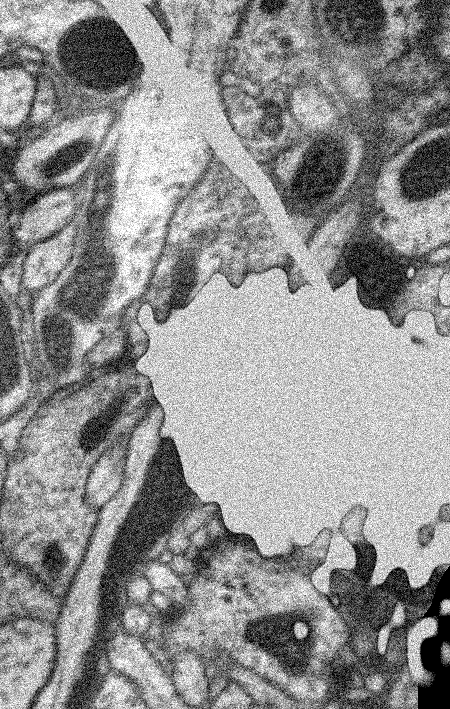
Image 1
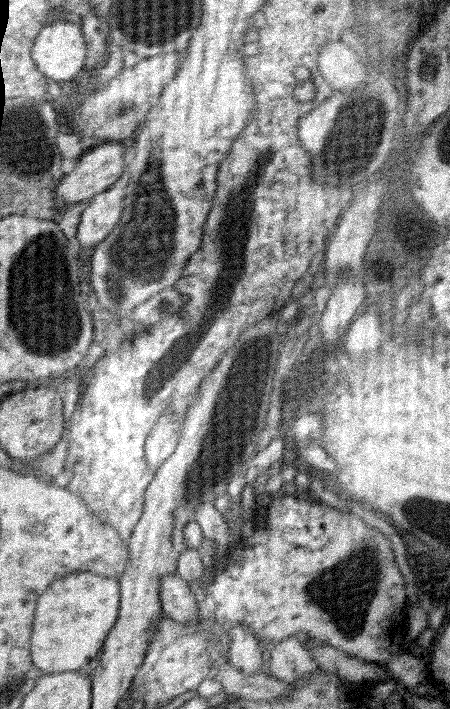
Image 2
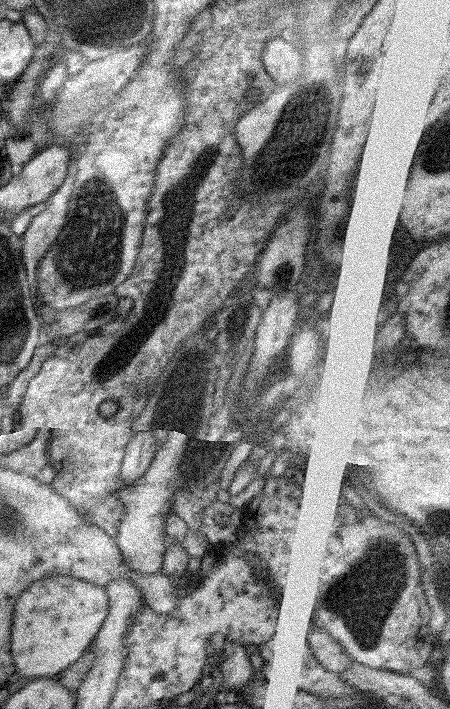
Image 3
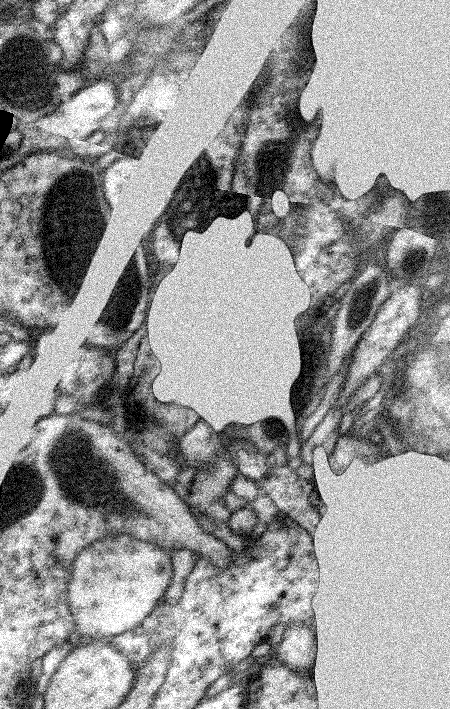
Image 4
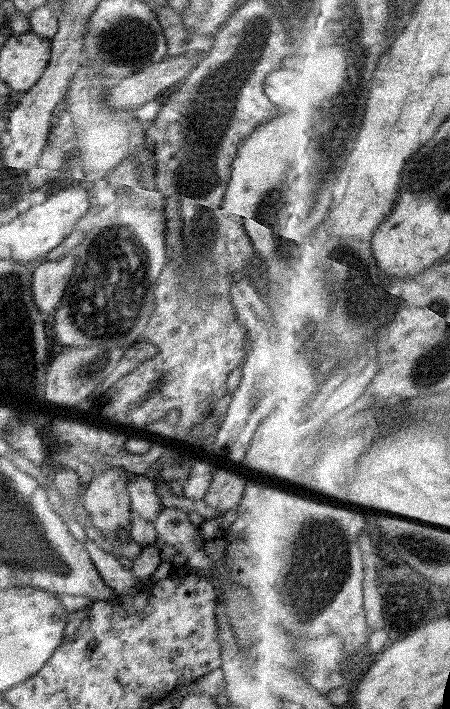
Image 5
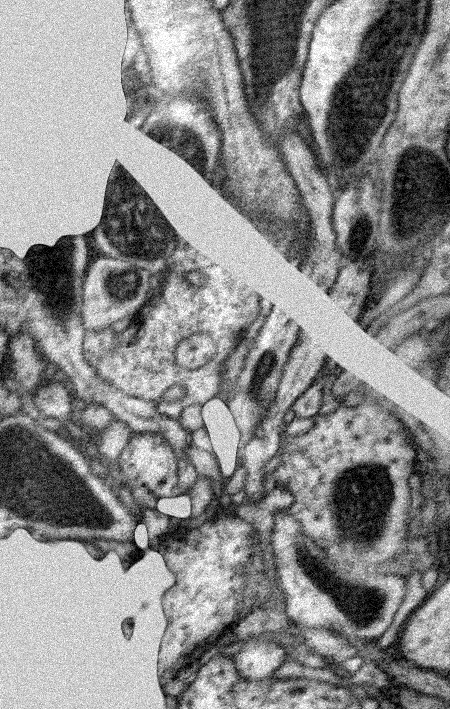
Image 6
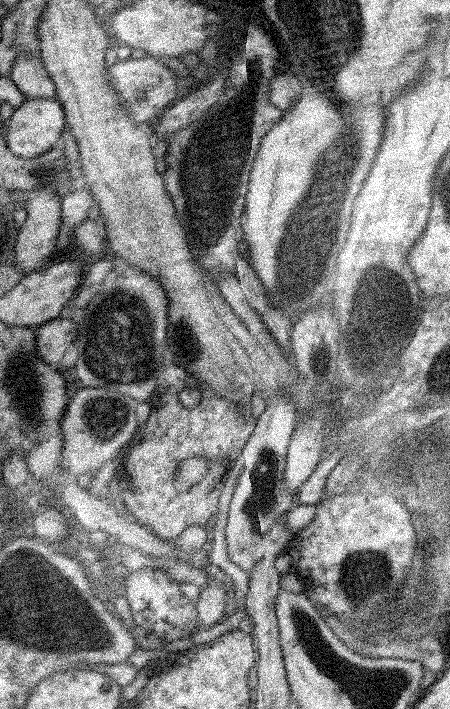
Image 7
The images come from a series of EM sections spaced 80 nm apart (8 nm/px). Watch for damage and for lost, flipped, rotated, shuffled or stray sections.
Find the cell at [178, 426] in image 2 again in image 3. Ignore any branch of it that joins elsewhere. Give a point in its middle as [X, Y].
[144, 446]

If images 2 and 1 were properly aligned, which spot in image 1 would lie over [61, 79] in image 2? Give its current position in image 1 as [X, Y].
[10, 124]

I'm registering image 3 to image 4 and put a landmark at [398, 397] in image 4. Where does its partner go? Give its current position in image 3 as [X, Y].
[291, 428]

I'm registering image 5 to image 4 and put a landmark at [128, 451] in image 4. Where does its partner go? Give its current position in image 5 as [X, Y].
[38, 496]

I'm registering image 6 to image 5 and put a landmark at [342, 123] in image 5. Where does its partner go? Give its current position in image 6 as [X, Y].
[404, 27]

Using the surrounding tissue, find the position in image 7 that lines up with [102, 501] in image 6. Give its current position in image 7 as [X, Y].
[108, 626]

